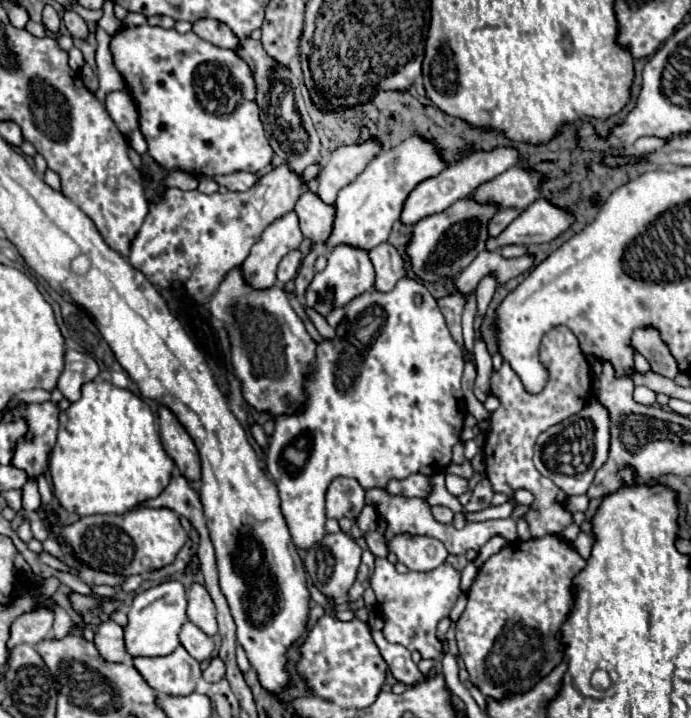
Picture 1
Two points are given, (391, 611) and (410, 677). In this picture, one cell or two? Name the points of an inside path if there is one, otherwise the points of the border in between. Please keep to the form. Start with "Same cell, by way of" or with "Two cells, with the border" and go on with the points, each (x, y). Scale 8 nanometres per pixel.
Two cells, with the border (382, 631), (388, 642), (401, 644), (404, 648), (411, 651)

